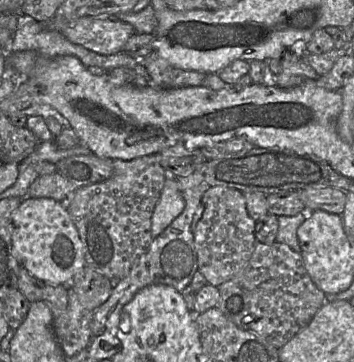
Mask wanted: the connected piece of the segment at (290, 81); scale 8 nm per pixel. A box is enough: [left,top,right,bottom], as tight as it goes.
[273,50,318,89]

